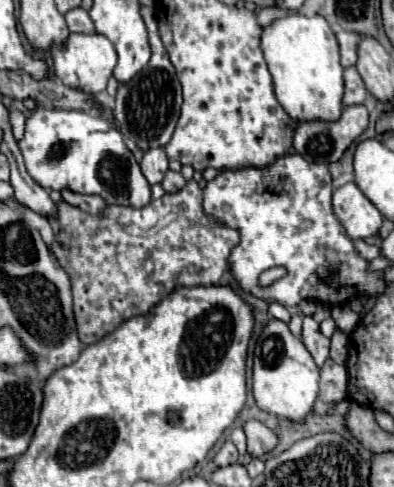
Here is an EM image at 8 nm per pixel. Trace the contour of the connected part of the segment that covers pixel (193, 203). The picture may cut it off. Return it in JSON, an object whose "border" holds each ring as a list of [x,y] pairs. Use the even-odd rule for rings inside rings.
{"border":[[[192,179],[186,183],[184,189],[180,189],[178,193],[164,193],[162,199],[152,199],[146,207],[124,207],[124,205],[106,205],[102,215],[90,215],[70,203],[56,203],[56,217],[54,215],[44,215],[54,231],[54,243],[50,245],[52,253],[56,255],[56,259],[60,261],[60,265],[66,269],[66,273],[70,275],[70,281],[72,281],[72,297],[74,297],[74,315],[76,315],[76,325],[78,325],[78,333],[80,333],[80,341],[84,345],[92,345],[92,343],[98,343],[104,335],[108,335],[110,331],[114,331],[122,321],[134,317],[134,315],[142,315],[142,313],[148,313],[152,305],[156,305],[160,299],[164,299],[164,295],[168,295],[176,285],[216,285],[222,277],[222,273],[226,271],[228,267],[228,257],[232,253],[232,247],[236,247],[240,243],[240,231],[238,229],[232,229],[220,221],[216,221],[212,215],[208,215],[202,207],[202,189],[200,185]]]}

